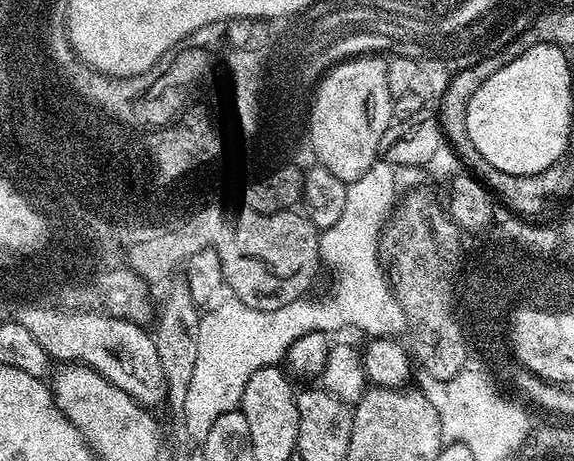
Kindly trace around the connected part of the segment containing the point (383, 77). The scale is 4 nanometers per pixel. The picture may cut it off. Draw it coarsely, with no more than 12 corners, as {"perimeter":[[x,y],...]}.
{"perimeter":[[387,58],[339,61],[314,143],[345,183],[379,160],[395,120]]}

